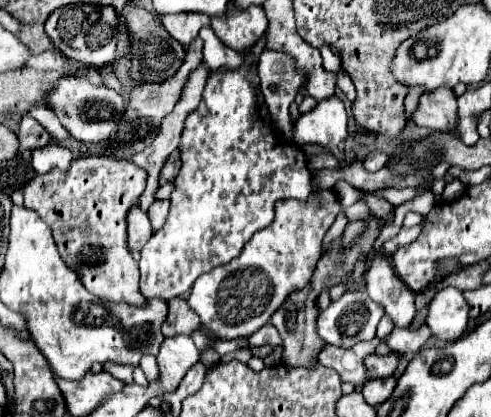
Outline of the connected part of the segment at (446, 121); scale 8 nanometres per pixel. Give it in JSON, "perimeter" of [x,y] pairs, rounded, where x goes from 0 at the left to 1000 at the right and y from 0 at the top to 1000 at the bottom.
{"perimeter":[[[910,211],[878,216],[878,225],[862,225],[853,235],[837,288],[882,317],[910,317],[931,293],[931,235]]]}

